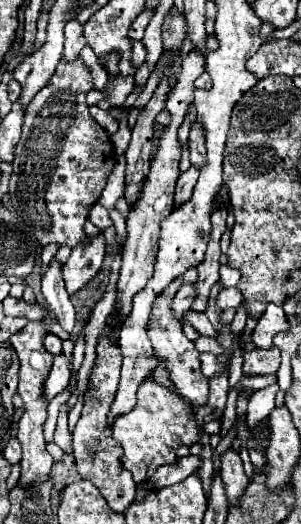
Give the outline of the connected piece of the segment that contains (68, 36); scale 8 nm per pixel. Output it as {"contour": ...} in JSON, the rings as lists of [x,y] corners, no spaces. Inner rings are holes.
{"contour":[[[69,21],[69,25],[65,25],[65,53],[63,59],[65,61],[75,61],[79,57],[79,51],[87,45],[85,37],[83,37],[83,27],[77,21]]]}

